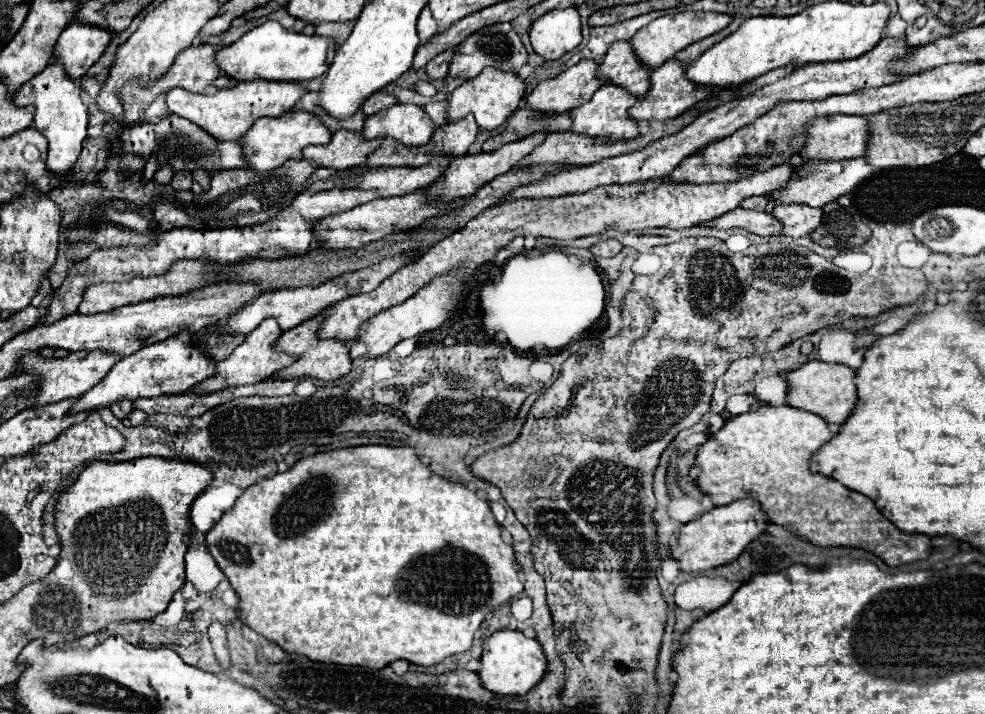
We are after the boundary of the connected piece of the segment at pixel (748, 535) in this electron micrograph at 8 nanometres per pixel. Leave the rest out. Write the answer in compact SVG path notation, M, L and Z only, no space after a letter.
M738 499L730 505L714 507L708 513L700 515L698 519L686 523L676 539L676 547L670 549L670 557L680 563L680 569L690 573L700 573L706 569L714 569L718 565L726 565L734 561L744 547L754 541L758 535L764 533L768 527L766 515L762 513L760 505L754 499Z

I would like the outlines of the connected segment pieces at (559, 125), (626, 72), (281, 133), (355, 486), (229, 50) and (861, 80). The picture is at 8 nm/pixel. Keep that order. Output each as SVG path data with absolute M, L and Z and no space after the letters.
M528 107L518 109L510 119L508 125L504 129L504 133L498 133L494 137L490 137L484 143L484 151L496 151L506 143L524 139L526 135L532 135L536 131L548 131L548 133L556 133L556 131L568 131L570 129L570 113L562 113L562 115L544 115L540 111L530 111Z
M628 41L614 43L604 55L598 71L608 79L608 83L620 85L632 95L644 97L650 89L650 69L640 63Z
M290 111L282 117L262 117L258 119L248 133L242 137L242 147L244 155L250 161L250 169L254 171L270 171L276 169L278 165L286 163L288 159L302 159L302 151L308 145L318 145L318 143L330 143L332 133L330 129L322 123L320 117L308 111Z
M364 445L304 457L288 471L276 473L274 477L262 479L244 489L234 507L222 513L218 523L214 523L214 527L206 533L206 543L210 555L238 593L238 617L244 625L276 643L286 653L336 665L374 665L374 669L382 669L396 659L406 659L416 665L436 665L450 655L470 649L474 631L486 615L522 593L522 581L514 565L514 549L502 541L500 527L494 521L484 495L468 489L466 485L456 485L434 475L420 463L412 447Z
M264 21L262 25L242 35L232 45L220 47L218 55L214 55L214 61L220 65L220 71L234 81L268 79L268 81L300 83L324 75L332 63L332 53L334 53L334 39L330 37L304 35L284 29L280 23Z
M904 37L882 39L872 51L864 53L862 57L848 59L848 61L834 61L834 63L810 63L810 67L778 67L778 71L768 71L762 75L762 79L754 79L742 87L742 95L734 101L728 101L720 107L714 107L712 111L702 111L688 127L682 131L662 137L658 141L648 143L644 149L626 153L620 157L610 157L602 163L588 165L588 167L576 167L570 171L560 171L556 175L550 175L548 179L542 179L538 183L526 185L516 189L514 193L500 199L504 201L516 201L516 199L542 199L542 197L558 197L558 195L570 195L570 193L582 193L590 191L600 185L612 185L612 183L638 183L648 179L658 179L664 175L670 175L684 157L694 155L696 151L704 149L706 145L724 139L738 131L740 127L752 123L758 115L764 115L764 111L774 109L778 103L784 101L814 101L814 99L826 99L828 95L840 95L840 93L852 93L866 87L882 87L900 81L906 75L890 75L886 67L890 67L890 59L902 59L910 51L910 45Z

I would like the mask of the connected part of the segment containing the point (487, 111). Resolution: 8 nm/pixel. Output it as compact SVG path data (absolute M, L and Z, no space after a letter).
M482 69L480 75L472 77L470 81L462 83L458 89L452 91L448 99L448 121L458 121L472 113L476 117L478 127L482 129L496 129L500 127L520 105L526 91L526 83L520 75L514 75L514 71L498 71L498 69Z

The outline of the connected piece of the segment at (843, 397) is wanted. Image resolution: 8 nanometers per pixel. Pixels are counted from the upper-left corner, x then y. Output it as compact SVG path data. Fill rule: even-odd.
M808 361L796 371L786 373L788 381L788 393L786 393L786 405L810 411L830 425L840 425L846 421L846 417L852 413L856 405L856 385L854 385L854 371L846 365L830 365L822 361Z

